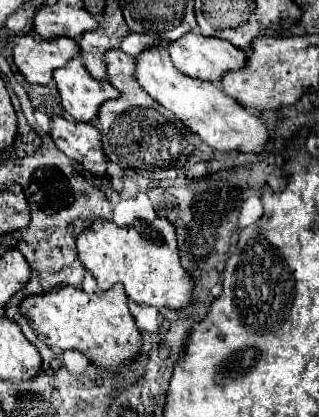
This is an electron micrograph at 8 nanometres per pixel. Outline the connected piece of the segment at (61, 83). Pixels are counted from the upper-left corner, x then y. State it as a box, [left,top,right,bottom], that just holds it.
[53,56,119,122]

